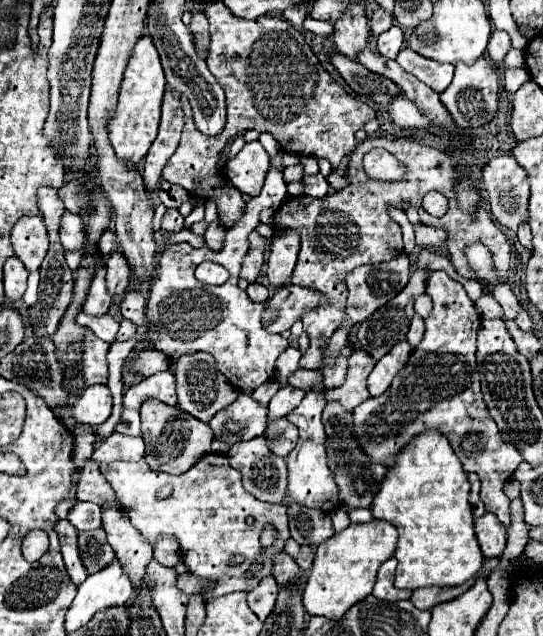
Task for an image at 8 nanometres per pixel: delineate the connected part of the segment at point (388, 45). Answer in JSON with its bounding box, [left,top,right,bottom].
[377,25,403,59]

